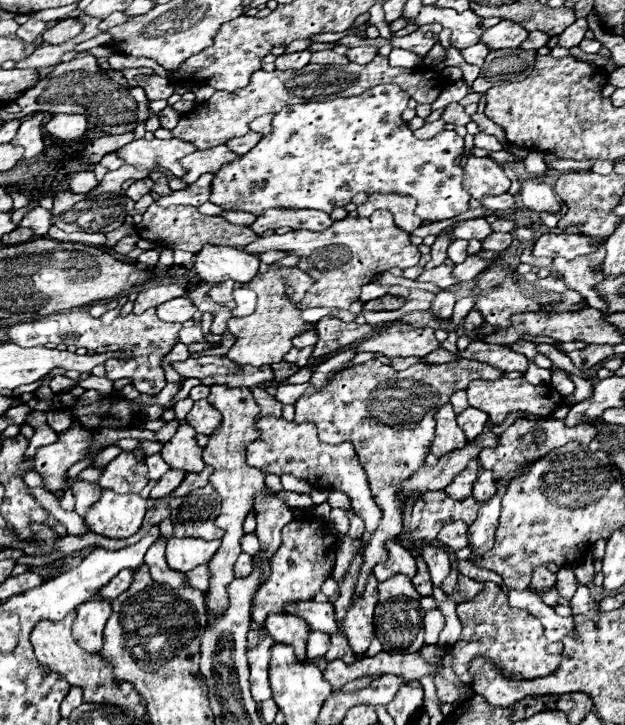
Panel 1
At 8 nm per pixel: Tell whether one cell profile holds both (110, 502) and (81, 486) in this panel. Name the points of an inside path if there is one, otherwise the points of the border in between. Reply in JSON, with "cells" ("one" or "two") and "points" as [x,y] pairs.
{"cells":"two","points":[[84,518],[88,509],[100,499],[103,490]]}

